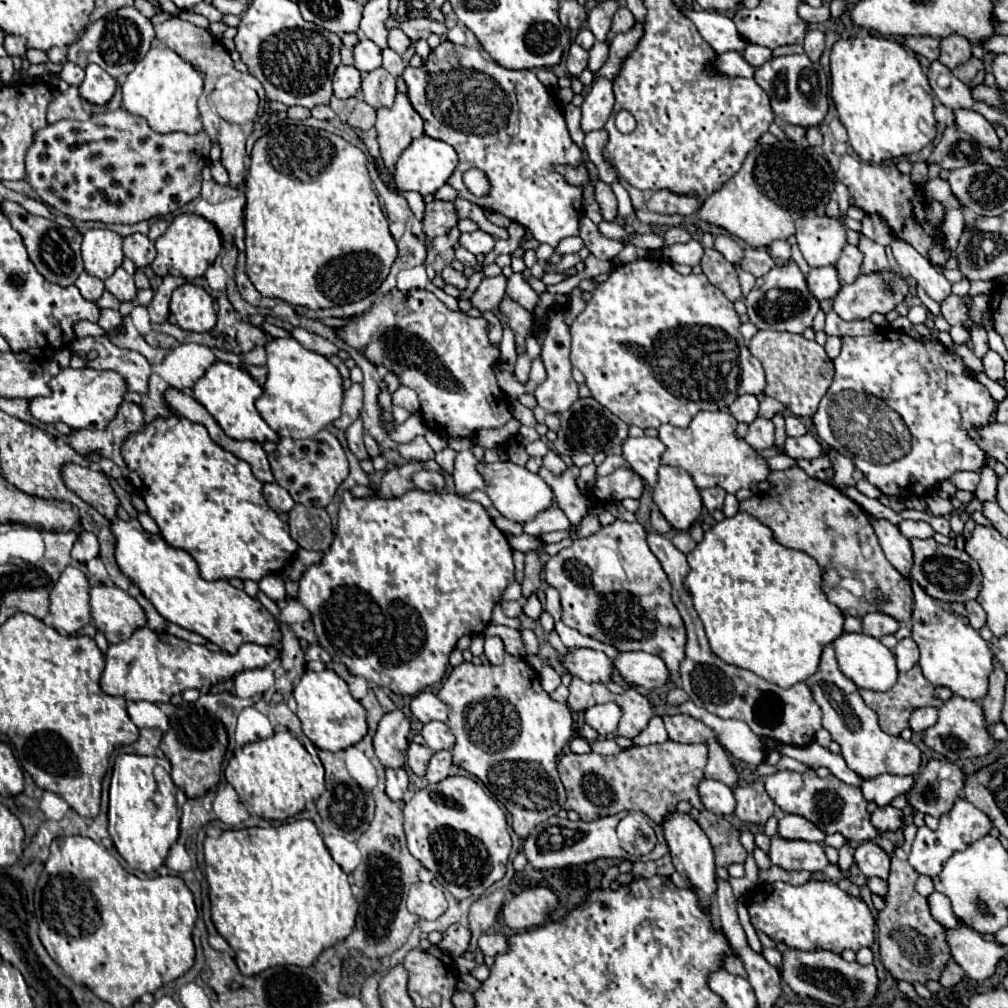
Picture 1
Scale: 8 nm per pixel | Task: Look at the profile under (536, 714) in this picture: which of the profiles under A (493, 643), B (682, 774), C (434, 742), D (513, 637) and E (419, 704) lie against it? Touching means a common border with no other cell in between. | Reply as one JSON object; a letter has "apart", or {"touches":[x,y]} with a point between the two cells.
{"A":{"touches":[500,663]},"B":{"touches":[560,777]},"C":{"touches":[452,734]},"D":{"touches":[514,655]},"E":{"touches":[445,705]}}

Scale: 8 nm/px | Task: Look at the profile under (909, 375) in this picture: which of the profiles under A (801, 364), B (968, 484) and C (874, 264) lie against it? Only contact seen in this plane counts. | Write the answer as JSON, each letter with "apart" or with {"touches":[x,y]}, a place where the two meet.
{"A":{"touches":[827,390]},"B":{"touches":[961,470]},"C":"apart"}

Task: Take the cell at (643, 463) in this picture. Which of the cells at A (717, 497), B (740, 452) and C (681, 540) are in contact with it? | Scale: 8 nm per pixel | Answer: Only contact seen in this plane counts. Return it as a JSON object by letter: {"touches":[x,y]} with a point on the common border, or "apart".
{"A":"apart","B":{"touches":[662,449]},"C":"apart"}

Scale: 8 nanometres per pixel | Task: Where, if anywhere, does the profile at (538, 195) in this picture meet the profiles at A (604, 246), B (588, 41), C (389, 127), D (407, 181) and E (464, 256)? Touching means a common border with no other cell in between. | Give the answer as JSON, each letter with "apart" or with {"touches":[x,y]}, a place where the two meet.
{"A":{"touches":[578,225]},"B":"apart","C":{"touches":[417,113]},"D":{"touches":[451,147]},"E":"apart"}

